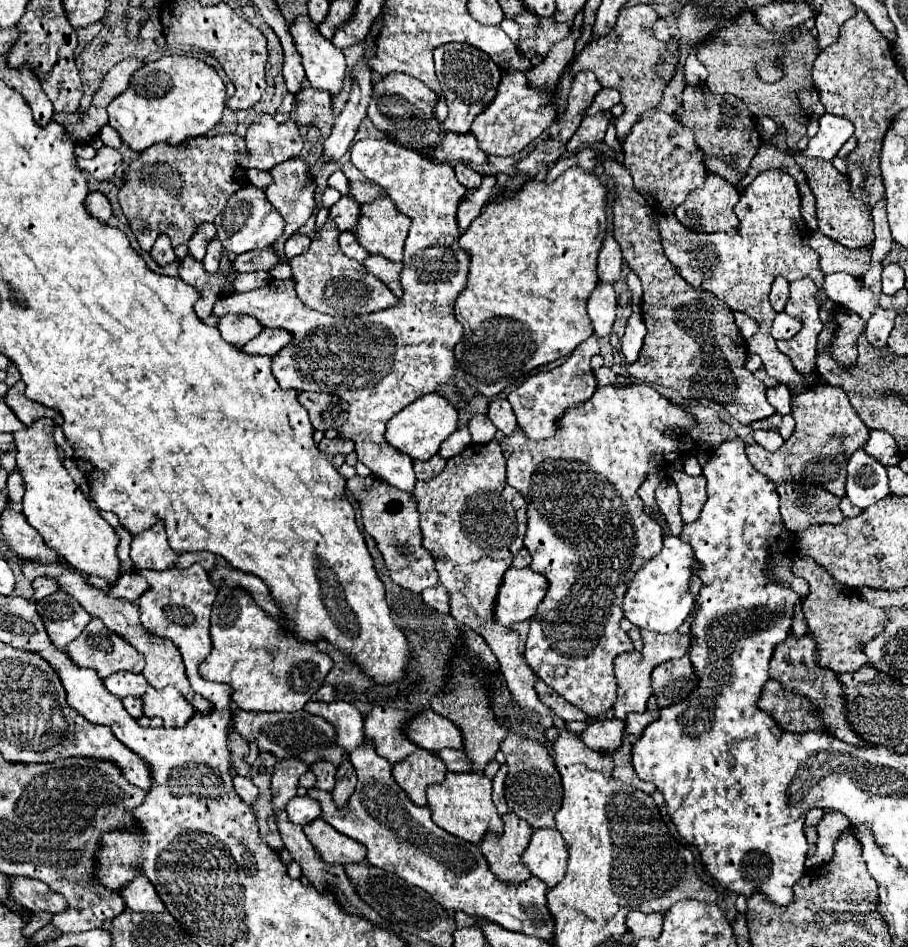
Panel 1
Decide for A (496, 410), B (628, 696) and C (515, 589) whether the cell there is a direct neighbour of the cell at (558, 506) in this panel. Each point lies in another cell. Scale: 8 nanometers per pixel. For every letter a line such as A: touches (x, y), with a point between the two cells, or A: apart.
A: touches (504, 433)
B: touches (614, 676)
C: touches (546, 590)

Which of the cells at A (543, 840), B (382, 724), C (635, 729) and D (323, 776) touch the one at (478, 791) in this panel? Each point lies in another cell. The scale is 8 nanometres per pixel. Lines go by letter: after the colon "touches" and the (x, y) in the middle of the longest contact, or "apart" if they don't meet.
A: apart
B: apart
C: apart
D: apart

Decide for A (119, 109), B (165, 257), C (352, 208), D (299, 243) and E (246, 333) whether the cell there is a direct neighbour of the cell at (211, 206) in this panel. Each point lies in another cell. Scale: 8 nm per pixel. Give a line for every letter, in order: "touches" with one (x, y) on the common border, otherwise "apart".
A: touches (170, 144)
B: touches (168, 239)
C: apart
D: apart
E: apart

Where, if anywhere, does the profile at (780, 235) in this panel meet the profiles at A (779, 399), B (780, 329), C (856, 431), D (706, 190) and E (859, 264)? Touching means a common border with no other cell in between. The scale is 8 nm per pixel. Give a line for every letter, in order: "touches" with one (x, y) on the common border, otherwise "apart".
A: touches (788, 388)
B: touches (771, 328)
C: touches (800, 392)
D: touches (715, 231)
E: touches (816, 253)

